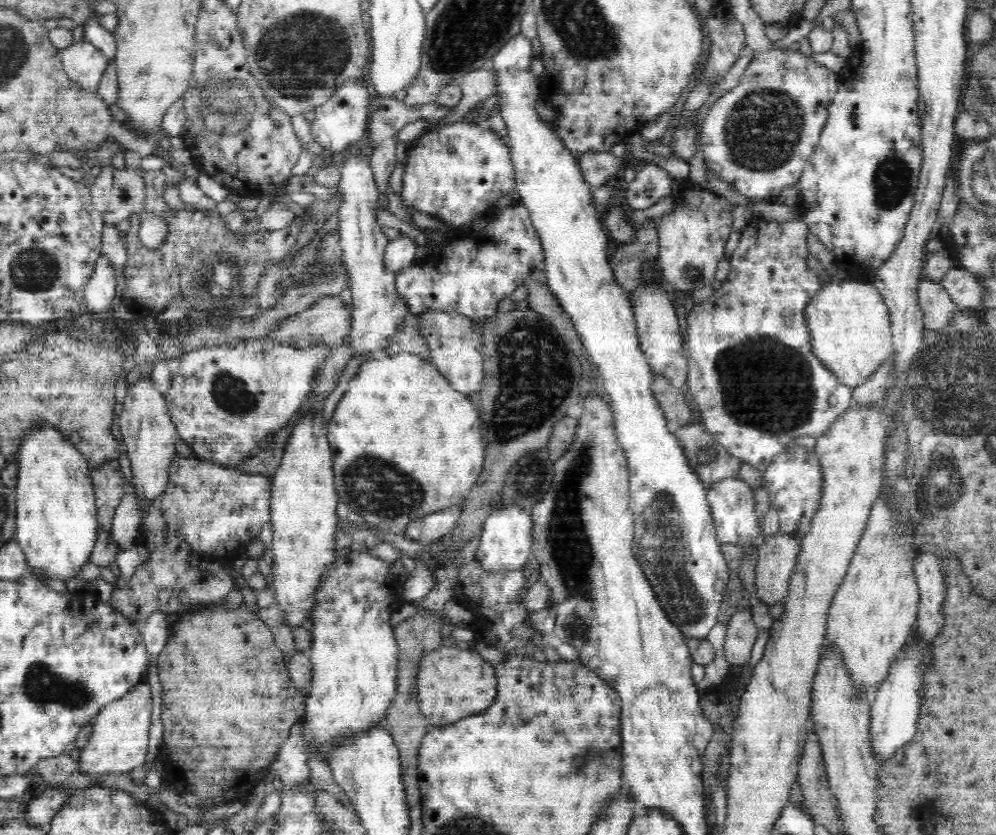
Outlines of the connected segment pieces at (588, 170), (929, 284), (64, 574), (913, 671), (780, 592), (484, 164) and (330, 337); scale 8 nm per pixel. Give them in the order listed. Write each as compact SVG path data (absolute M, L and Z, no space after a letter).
M610 151L603 153L586 152L579 158L580 171L586 183L592 188L602 186L612 176L621 173L624 159L616 157Z
M925 276L920 278L918 291L925 329L943 330L957 314L957 305L953 303L941 282L934 282Z
M44 426L42 430L34 430L32 434L28 434L28 438L24 438L24 441L22 441L19 446L17 463L17 483L14 488L16 493L16 532L14 539L21 546L25 554L27 566L30 566L30 568L32 568L34 572L38 572L38 574L46 574L46 576L52 576L52 578L60 580L72 578L74 574L78 575L80 568L88 562L88 557L96 542L97 532L100 530L98 526L97 506L95 503L96 495L89 473L91 466L84 460L84 455L69 441L69 438L65 438L59 430L54 430L53 426Z
M912 644L906 656L889 670L885 681L876 692L871 706L868 726L869 740L872 741L872 756L876 760L891 760L899 748L903 748L916 734L921 706L920 690L923 690L924 672L920 670L920 660L924 658L924 645Z
M777 532L758 546L754 584L757 587L757 596L762 603L769 606L780 603L788 594L788 580L792 579L796 558L800 554L800 544L801 541L792 538L792 535Z
M464 120L440 126L410 143L409 152L399 195L404 208L409 206L430 214L452 230L470 224L500 196L514 189L515 170L509 147L496 131L488 130L488 127Z
M328 296L318 300L305 312L290 316L269 334L274 336L276 342L295 342L298 347L312 347L317 343L327 344L332 348L339 347L343 338L350 335L351 309L341 300L340 296Z

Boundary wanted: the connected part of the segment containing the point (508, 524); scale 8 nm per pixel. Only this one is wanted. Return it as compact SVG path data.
M516 505L501 506L490 513L481 530L479 546L475 553L481 569L488 574L523 570L532 550L532 511Z

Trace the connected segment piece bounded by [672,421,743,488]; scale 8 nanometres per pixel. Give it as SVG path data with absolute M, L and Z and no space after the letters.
M697 421L690 425L681 427L679 430L672 431L676 440L680 443L684 454L688 459L688 465L700 477L704 488L711 487L715 482L722 481L725 478L736 478L739 476L740 466L743 461L735 456L730 455L720 443L716 443L714 436Z

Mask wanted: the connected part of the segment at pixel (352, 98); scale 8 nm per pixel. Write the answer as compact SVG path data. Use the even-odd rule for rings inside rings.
M362 80L346 82L345 86L338 88L332 98L324 104L313 106L315 121L311 124L312 135L315 141L323 146L326 153L340 152L358 144L362 136L366 136L368 124L368 102L370 94Z

